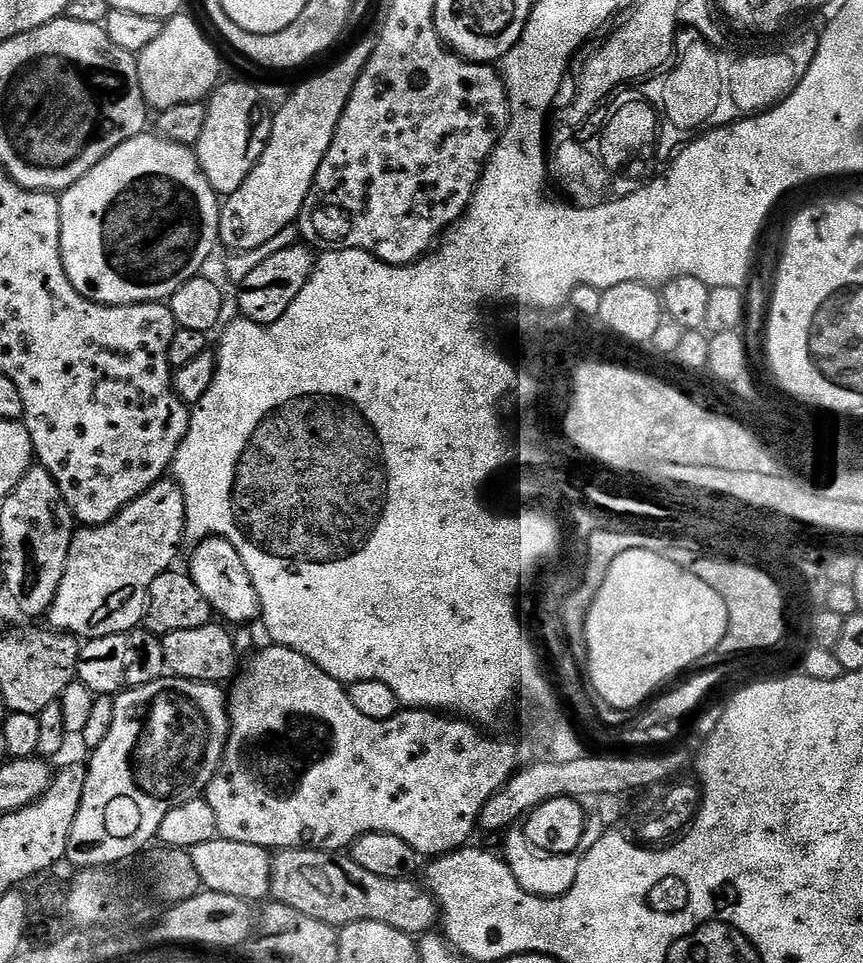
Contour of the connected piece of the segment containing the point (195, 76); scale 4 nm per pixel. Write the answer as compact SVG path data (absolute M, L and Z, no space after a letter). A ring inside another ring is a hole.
M187 14L174 16L167 21L161 27L158 38L154 38L146 50L138 53L136 65L144 101L152 110L203 101L222 80L220 56L215 46L204 37L203 30Z

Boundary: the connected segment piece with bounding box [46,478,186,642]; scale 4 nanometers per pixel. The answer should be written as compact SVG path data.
M165 478L134 498L134 502L126 505L110 522L81 527L72 537L66 570L62 574L62 582L58 586L52 608L46 613L46 620L53 624L51 627L57 633L71 634L84 642L128 634L133 629L139 629L148 607L150 582L154 582L158 574L169 571L175 565L172 563L176 560L176 551L179 550L180 543L185 543L186 540L185 526L186 504L182 490L174 480Z

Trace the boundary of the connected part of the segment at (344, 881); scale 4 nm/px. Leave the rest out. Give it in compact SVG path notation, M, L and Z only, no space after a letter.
M283 849L272 860L269 895L314 920L341 928L358 921L385 923L411 936L433 931L439 923L435 899L413 886L411 879L382 878L360 868L349 857L312 849Z

